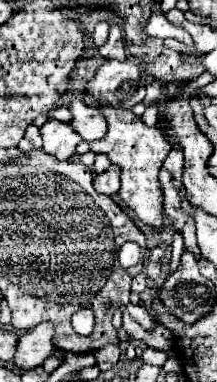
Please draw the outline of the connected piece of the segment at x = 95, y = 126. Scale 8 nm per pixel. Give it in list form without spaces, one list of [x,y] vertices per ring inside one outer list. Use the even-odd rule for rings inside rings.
[[[74,100],[68,104],[72,120],[70,126],[82,136],[82,140],[92,142],[100,140],[106,134],[106,120],[94,106],[86,106],[82,100]]]

